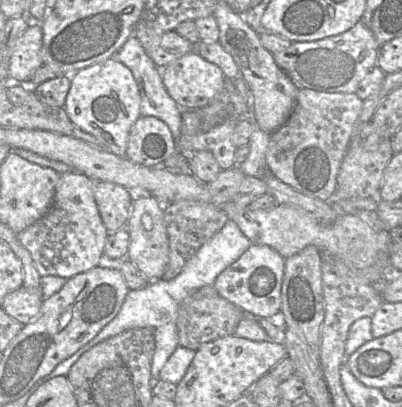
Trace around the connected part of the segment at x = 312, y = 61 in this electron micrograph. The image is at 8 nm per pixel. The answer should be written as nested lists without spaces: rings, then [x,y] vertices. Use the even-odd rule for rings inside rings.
[[[359,21],[341,34],[316,41],[291,42],[286,49],[272,55],[277,66],[290,77],[297,88],[326,93],[355,93],[359,82],[373,67],[377,66],[380,47],[371,30],[362,21]]]

